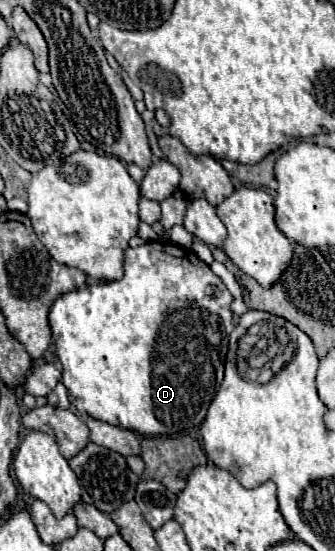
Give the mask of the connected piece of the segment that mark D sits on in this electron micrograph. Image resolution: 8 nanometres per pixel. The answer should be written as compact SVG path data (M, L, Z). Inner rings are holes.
M148 241L136 249L126 249L124 253L124 277L120 281L108 281L108 283L100 283L100 285L90 285L86 289L76 289L70 293L64 293L56 299L56 303L50 309L50 327L52 327L52 339L56 343L56 355L64 367L62 371L62 383L66 385L68 393L76 399L76 403L80 405L82 399L82 407L84 411L100 421L106 421L110 425L122 425L122 429L130 429L136 431L140 435L176 435L176 433L184 433L196 425L200 425L206 417L206 411L216 395L216 383L222 383L224 377L224 357L228 351L228 335L234 329L234 317L230 311L230 301L232 295L228 293L228 289L224 287L224 283L220 281L220 277L216 277L210 267L200 261L194 251L190 249L182 249L178 245L172 243L162 243L162 241ZM166 251L186 251L186 255L182 257L174 257Z

